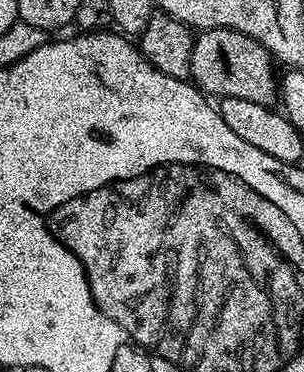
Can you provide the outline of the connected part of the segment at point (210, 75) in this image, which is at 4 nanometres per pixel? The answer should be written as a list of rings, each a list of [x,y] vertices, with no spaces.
[[[214,27],[208,31],[199,31],[195,35],[195,44],[191,54],[191,78],[204,95],[208,97],[241,97],[241,101],[253,101],[257,105],[271,107],[277,99],[277,71],[271,52],[266,51],[253,37],[240,31]]]

